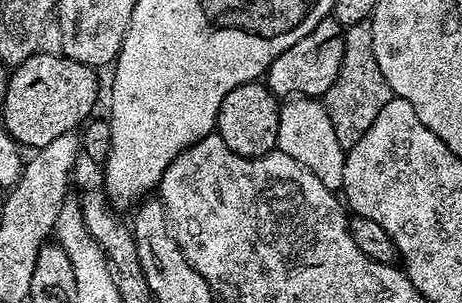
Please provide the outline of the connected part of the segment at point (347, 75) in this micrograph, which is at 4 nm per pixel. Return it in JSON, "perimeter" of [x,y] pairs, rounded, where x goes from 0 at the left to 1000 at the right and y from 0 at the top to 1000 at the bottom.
{"perimeter":[[[805,73],[771,76],[745,92],[742,215],[734,228],[734,254],[725,254],[725,281],[708,294],[699,320],[708,386],[716,386],[716,413],[725,413],[725,452],[740,488],[753,492],[803,426],[803,399],[820,386],[820,360],[853,323],[853,307],[838,281],[829,241],[820,241],[820,201],[812,201],[812,122]]]}

